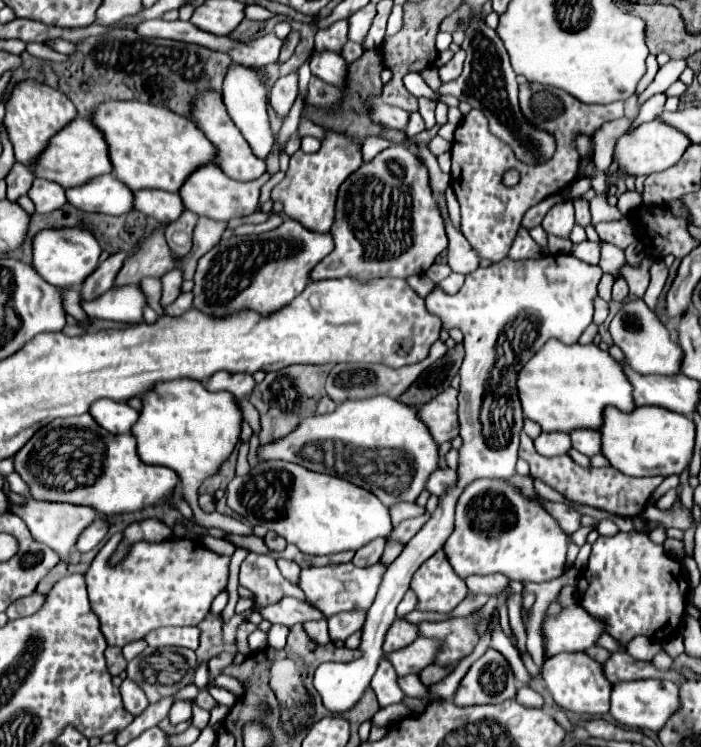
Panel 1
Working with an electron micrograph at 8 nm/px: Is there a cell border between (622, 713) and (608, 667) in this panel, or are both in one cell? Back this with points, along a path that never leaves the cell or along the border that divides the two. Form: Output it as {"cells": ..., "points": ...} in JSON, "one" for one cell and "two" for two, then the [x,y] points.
{"cells":"two","points":[[613,685],[619,684],[620,682],[645,679],[664,679],[671,680],[675,683],[679,683]]}

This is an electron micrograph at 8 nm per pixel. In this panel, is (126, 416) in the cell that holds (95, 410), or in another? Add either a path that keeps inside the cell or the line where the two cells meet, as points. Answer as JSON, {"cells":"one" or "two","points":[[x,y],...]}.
{"cells":"one","points":[[122,419]]}

